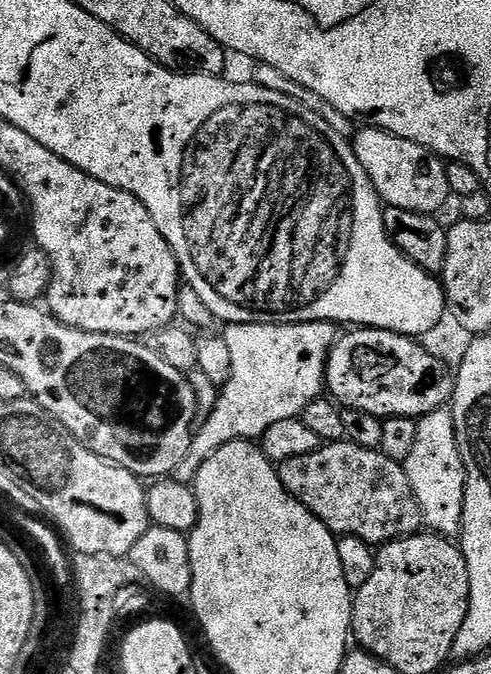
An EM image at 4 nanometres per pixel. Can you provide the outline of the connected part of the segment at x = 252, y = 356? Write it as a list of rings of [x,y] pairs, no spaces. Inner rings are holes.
[[[327,320],[305,324],[229,324],[223,330],[222,338],[230,350],[232,373],[219,389],[220,397],[208,421],[201,428],[199,425],[195,429],[190,450],[186,450],[186,458],[175,470],[174,478],[180,484],[191,485],[195,481],[196,471],[204,465],[204,460],[224,444],[232,440],[259,441],[274,422],[297,419],[305,406],[325,391],[324,365],[327,363],[328,349],[338,339],[337,325],[329,324]]]

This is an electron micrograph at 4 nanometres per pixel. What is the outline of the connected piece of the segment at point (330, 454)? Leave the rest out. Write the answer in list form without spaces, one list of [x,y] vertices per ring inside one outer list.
[[[328,442],[310,454],[302,454],[296,458],[290,458],[289,460],[283,461],[283,463],[279,465],[278,471],[280,473],[280,481],[285,490],[287,490],[295,500],[302,502],[302,506],[306,506],[306,510],[310,510],[314,513],[315,516],[317,516],[317,518],[320,519],[320,521],[337,537],[357,536],[358,538],[365,540],[367,544],[383,546],[387,544],[389,540],[399,540],[402,536],[411,536],[421,531],[422,521],[420,518],[420,503],[414,498],[414,490],[410,486],[410,478],[404,472],[403,463],[398,460],[386,458],[386,454],[382,454],[377,449],[363,448],[362,446],[358,446],[351,442]]]

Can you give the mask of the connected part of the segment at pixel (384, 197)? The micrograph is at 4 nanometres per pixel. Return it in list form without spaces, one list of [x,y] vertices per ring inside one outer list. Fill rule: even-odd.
[[[364,126],[361,129],[351,141],[352,152],[381,201],[389,208],[425,214],[439,213],[439,208],[450,200],[445,161],[429,148],[418,146],[418,142],[398,138],[381,128]]]

